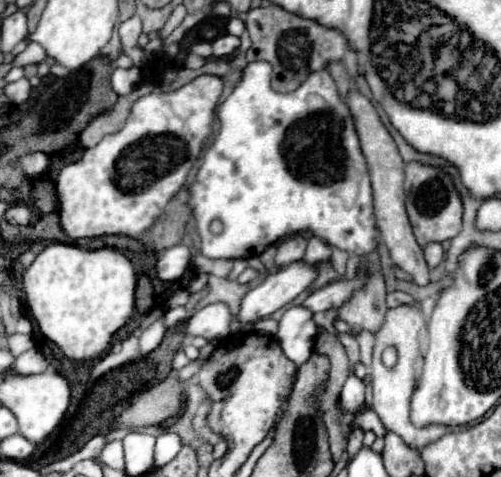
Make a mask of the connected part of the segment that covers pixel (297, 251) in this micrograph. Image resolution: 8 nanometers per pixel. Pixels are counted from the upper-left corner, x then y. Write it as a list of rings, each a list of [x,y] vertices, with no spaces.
[[[294,235],[292,239],[286,239],[286,241],[278,247],[274,263],[276,263],[278,267],[286,267],[286,265],[290,265],[290,263],[300,261],[300,259],[304,257],[306,245],[308,245],[308,241],[306,241],[306,237],[302,237],[302,235]]]

